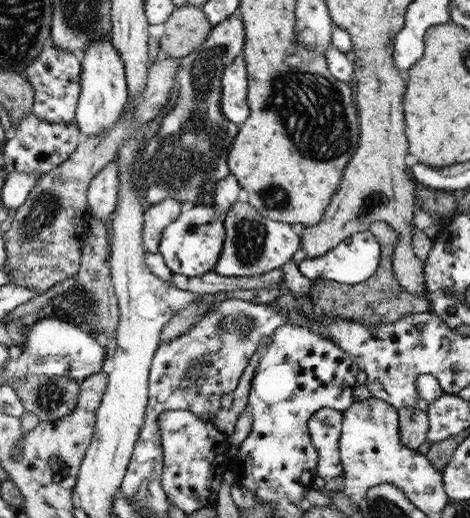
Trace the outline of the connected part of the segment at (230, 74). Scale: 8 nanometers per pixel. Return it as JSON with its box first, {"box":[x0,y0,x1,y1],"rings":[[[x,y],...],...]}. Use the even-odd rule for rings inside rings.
{"box":[221,55,251,125],"rings":[[[239,55],[224,71],[221,111],[230,122],[243,125],[251,117],[248,102],[248,68],[244,56]]]}

